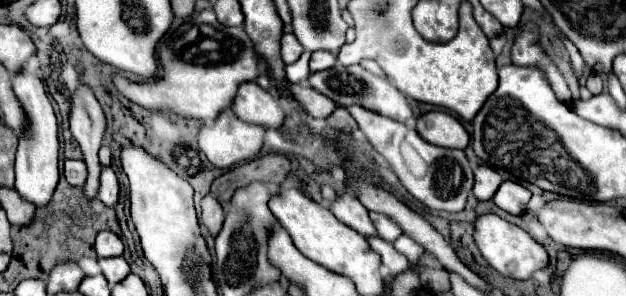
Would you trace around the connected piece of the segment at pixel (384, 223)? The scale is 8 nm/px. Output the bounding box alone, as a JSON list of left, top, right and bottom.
[369,212,403,242]

